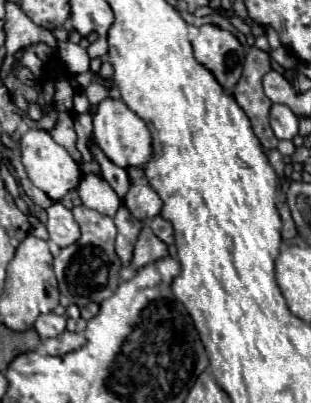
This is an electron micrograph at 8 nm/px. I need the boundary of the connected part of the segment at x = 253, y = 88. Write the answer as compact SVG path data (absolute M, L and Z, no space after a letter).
M253 45L247 51L243 75L233 87L233 97L251 119L253 131L259 137L265 151L277 149L279 143L279 139L273 135L273 129L269 125L269 113L273 103L263 93L263 75L269 71L271 71L271 55Z

